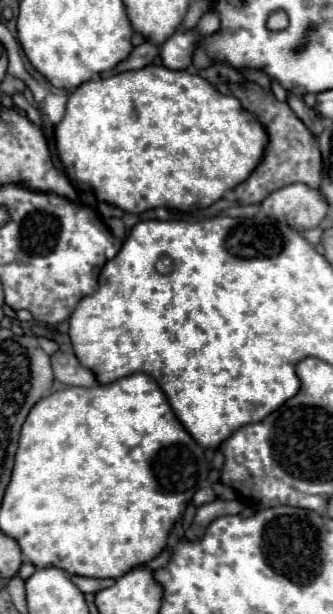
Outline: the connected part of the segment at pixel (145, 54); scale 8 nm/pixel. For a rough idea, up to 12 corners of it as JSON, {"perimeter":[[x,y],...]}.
{"perimeter":[[145,41],[113,73],[143,69],[159,55],[159,45]]}

